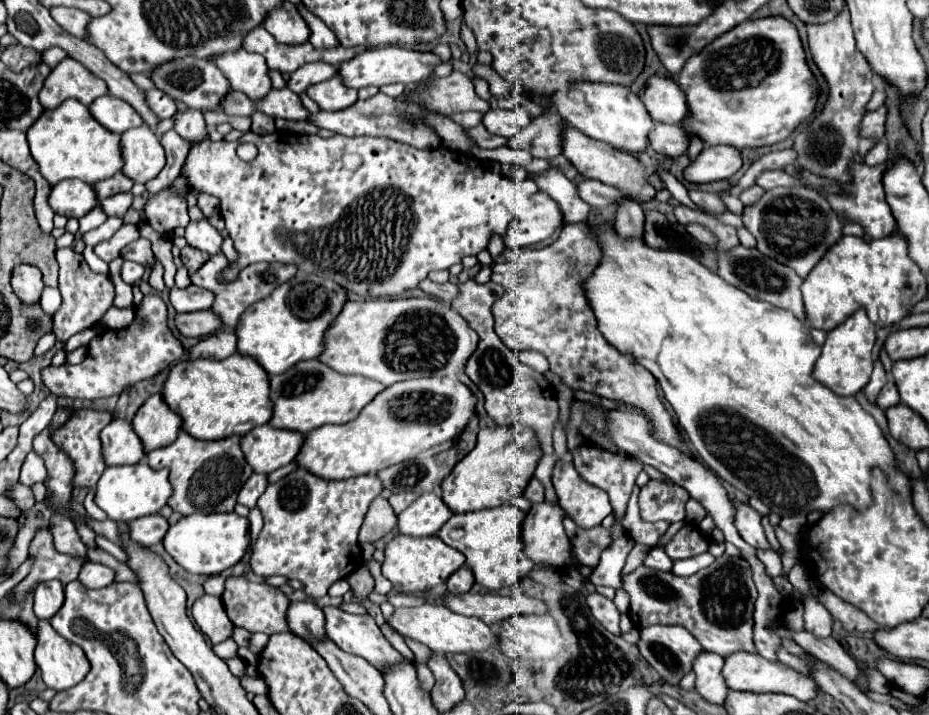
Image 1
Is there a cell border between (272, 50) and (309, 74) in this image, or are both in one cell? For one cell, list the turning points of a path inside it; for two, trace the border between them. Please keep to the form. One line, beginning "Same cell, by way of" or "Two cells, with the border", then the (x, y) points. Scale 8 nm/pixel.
Two cells, with the border (291, 73), (301, 68), (301, 66), (304, 66), (305, 64), (310, 64), (311, 62), (323, 61), (328, 62), (332, 65), (340, 66)

